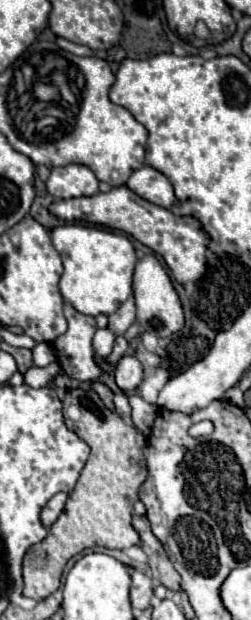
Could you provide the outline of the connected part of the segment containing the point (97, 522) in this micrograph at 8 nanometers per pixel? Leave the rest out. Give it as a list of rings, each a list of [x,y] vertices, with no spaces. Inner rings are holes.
[[[78,387],[66,393],[64,399],[64,421],[66,425],[90,447],[90,457],[80,473],[80,479],[70,493],[62,515],[50,527],[50,533],[44,541],[32,545],[26,551],[22,575],[24,575],[24,595],[30,599],[46,599],[60,587],[60,577],[64,565],[76,553],[90,547],[108,547],[108,549],[126,549],[138,545],[140,537],[132,527],[132,507],[138,501],[138,489],[144,483],[146,459],[144,447],[146,441],[128,425],[118,413],[106,409],[102,399],[90,387]],[[70,405],[78,405],[82,409],[82,417],[78,421],[68,419],[66,411]]]

